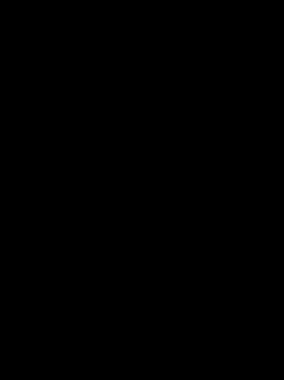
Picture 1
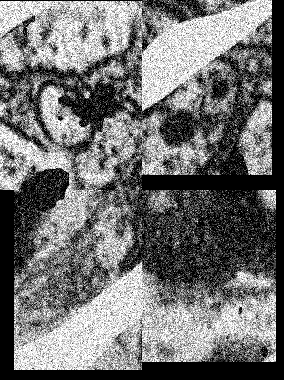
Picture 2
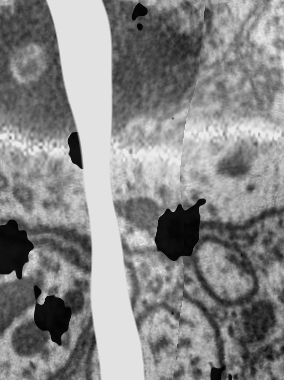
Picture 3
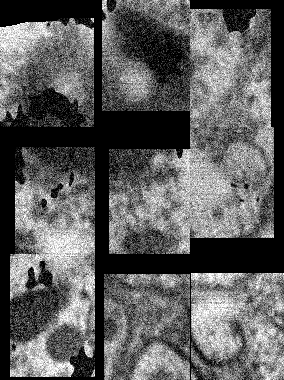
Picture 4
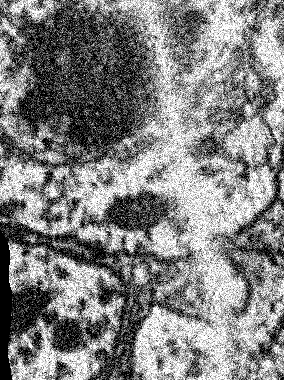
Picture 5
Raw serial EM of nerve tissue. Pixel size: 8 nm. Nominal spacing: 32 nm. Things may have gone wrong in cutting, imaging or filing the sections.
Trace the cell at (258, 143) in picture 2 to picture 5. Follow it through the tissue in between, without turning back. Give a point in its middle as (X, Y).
(178, 366)

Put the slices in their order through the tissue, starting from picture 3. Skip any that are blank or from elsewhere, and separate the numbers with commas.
3, 4, 2, 5

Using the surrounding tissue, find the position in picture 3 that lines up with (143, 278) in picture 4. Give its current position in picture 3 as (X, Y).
(142, 246)

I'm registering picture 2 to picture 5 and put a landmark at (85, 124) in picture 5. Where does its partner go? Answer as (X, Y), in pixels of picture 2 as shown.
(171, 260)

